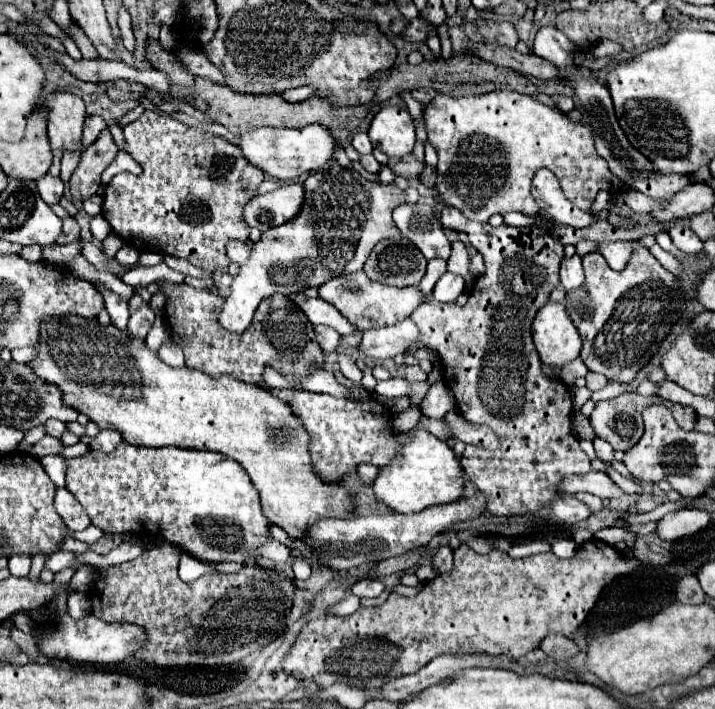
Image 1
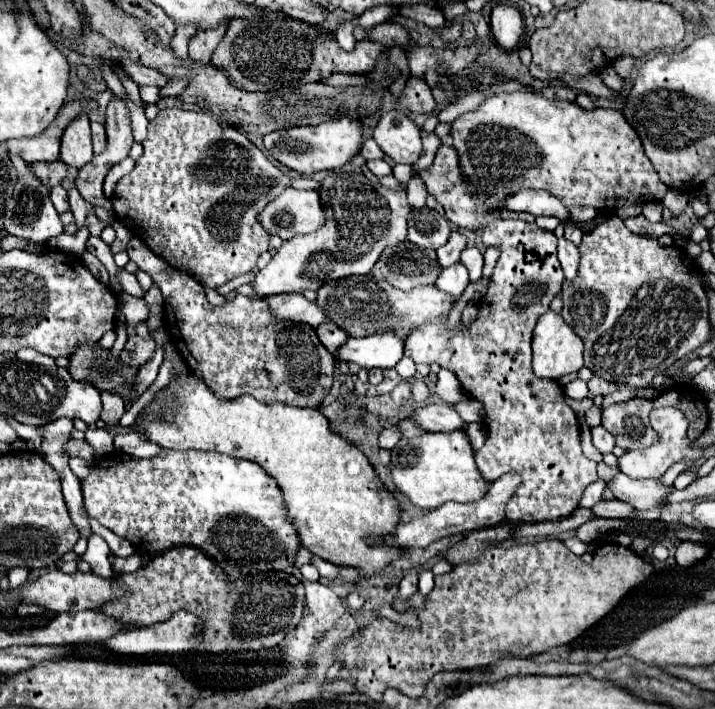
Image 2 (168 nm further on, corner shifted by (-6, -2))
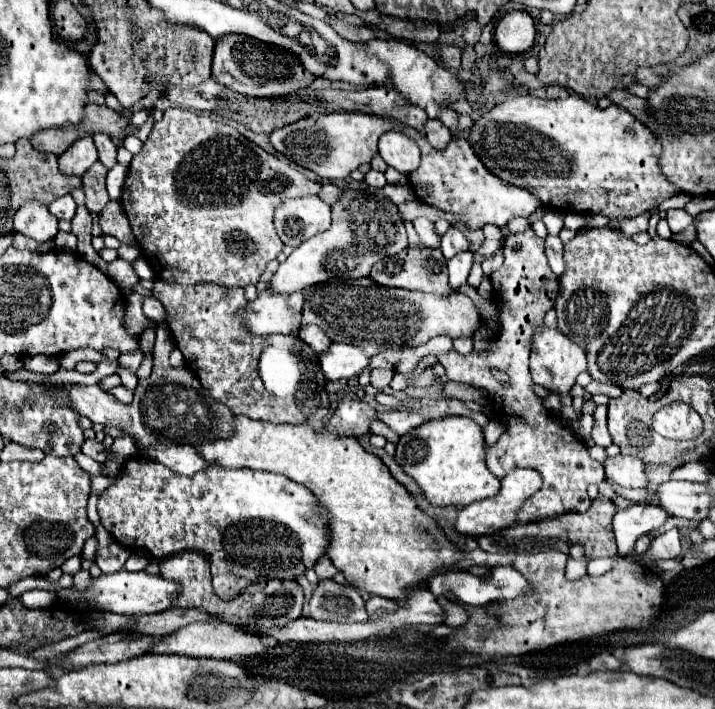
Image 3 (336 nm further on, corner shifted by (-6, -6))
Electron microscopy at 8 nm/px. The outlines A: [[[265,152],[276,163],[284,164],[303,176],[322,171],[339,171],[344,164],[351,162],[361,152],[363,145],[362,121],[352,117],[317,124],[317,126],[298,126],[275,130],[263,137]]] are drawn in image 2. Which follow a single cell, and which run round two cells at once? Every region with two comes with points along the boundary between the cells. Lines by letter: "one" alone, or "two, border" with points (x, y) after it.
A: one

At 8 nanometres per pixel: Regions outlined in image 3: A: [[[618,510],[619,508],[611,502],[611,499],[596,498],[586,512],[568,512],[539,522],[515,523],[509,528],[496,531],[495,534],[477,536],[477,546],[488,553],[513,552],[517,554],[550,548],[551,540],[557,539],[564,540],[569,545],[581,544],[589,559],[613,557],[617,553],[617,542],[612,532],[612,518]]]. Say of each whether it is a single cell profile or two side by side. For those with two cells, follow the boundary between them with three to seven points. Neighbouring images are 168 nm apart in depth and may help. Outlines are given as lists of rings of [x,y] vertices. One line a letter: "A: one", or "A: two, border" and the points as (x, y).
A: one

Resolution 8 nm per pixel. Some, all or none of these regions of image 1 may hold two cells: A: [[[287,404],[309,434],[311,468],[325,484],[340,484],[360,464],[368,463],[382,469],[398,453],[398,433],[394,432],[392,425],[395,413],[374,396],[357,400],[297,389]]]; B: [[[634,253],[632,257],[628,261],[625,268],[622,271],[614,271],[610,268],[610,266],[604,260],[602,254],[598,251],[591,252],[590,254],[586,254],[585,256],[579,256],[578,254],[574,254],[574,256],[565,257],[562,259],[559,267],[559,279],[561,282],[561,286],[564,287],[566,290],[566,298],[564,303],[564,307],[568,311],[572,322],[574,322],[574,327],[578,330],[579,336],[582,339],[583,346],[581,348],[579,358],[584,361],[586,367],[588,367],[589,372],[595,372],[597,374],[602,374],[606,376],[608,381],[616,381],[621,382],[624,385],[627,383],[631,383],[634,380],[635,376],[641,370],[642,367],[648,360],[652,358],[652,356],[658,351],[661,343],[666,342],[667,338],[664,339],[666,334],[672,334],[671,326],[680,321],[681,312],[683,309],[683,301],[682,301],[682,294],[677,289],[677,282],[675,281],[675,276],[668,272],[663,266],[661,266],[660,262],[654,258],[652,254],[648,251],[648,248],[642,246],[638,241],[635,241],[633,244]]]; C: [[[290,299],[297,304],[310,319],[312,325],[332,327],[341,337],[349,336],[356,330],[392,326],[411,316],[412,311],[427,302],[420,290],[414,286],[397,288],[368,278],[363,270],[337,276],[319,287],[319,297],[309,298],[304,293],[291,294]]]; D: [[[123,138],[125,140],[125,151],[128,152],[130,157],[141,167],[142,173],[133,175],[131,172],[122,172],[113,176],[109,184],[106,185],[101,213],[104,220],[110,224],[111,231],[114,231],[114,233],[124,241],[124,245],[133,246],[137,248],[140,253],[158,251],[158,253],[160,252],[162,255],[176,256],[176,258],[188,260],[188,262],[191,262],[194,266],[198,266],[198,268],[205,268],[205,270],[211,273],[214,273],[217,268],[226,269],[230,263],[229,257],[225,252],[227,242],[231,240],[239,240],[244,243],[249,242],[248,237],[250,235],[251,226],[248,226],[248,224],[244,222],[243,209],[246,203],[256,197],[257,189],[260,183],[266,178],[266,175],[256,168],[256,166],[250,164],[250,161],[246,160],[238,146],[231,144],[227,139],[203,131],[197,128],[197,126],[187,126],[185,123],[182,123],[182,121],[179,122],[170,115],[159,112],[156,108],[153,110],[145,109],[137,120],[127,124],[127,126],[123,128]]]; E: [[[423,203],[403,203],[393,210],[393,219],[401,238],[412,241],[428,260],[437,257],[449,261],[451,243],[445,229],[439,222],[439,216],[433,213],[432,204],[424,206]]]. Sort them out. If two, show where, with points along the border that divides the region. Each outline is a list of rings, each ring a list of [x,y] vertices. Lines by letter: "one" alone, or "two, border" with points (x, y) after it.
A: one
B: two, border (581, 256), (584, 282), (581, 288), (567, 293)
C: two, border (319, 297), (331, 303), (357, 329)
D: one
E: one

